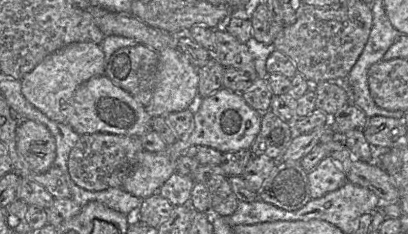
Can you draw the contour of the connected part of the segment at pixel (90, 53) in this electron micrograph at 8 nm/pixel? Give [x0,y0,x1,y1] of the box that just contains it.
[21,42,105,123]

